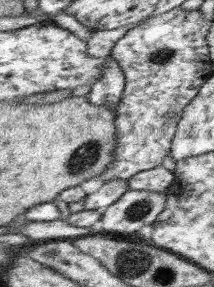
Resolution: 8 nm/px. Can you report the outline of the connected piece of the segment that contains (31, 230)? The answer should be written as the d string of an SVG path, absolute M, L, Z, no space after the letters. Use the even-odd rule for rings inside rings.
M61 219L53 221L30 221L23 223L18 231L28 239L36 241L49 241L56 239L75 239L95 233L103 233L97 227L75 227Z

